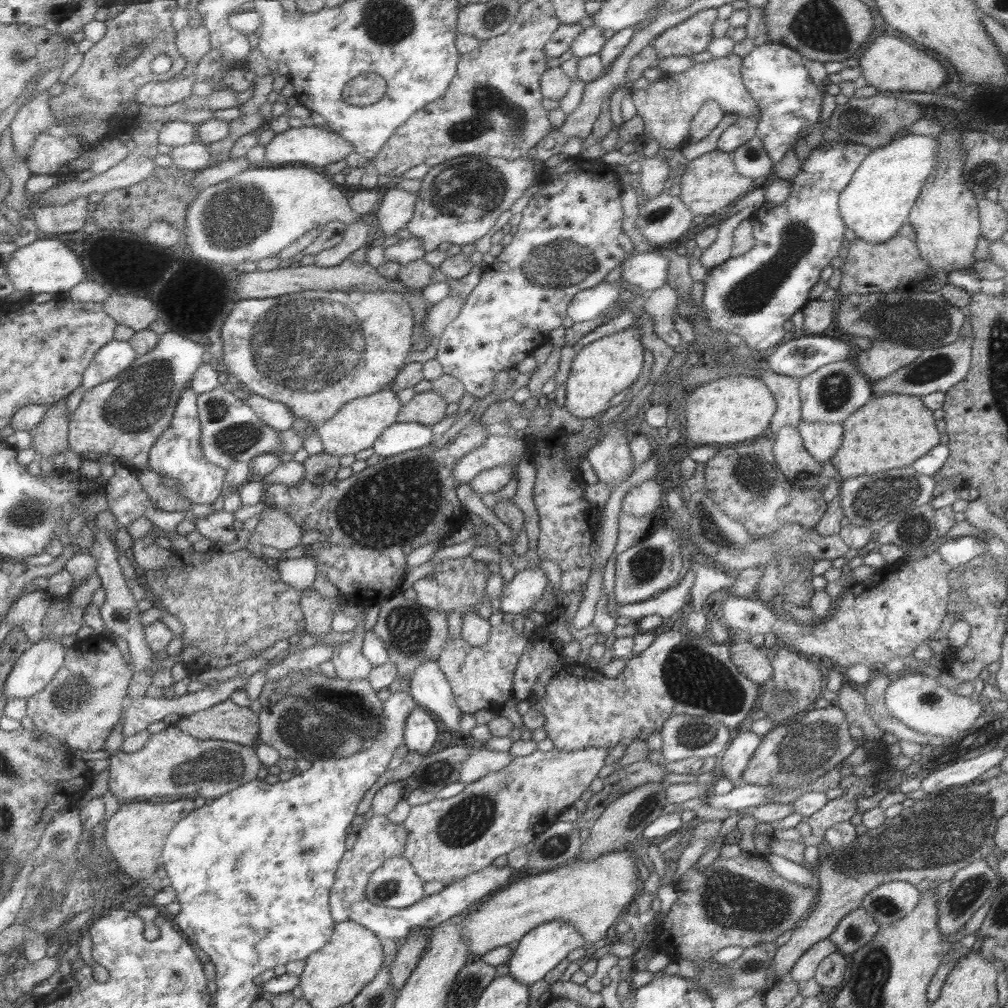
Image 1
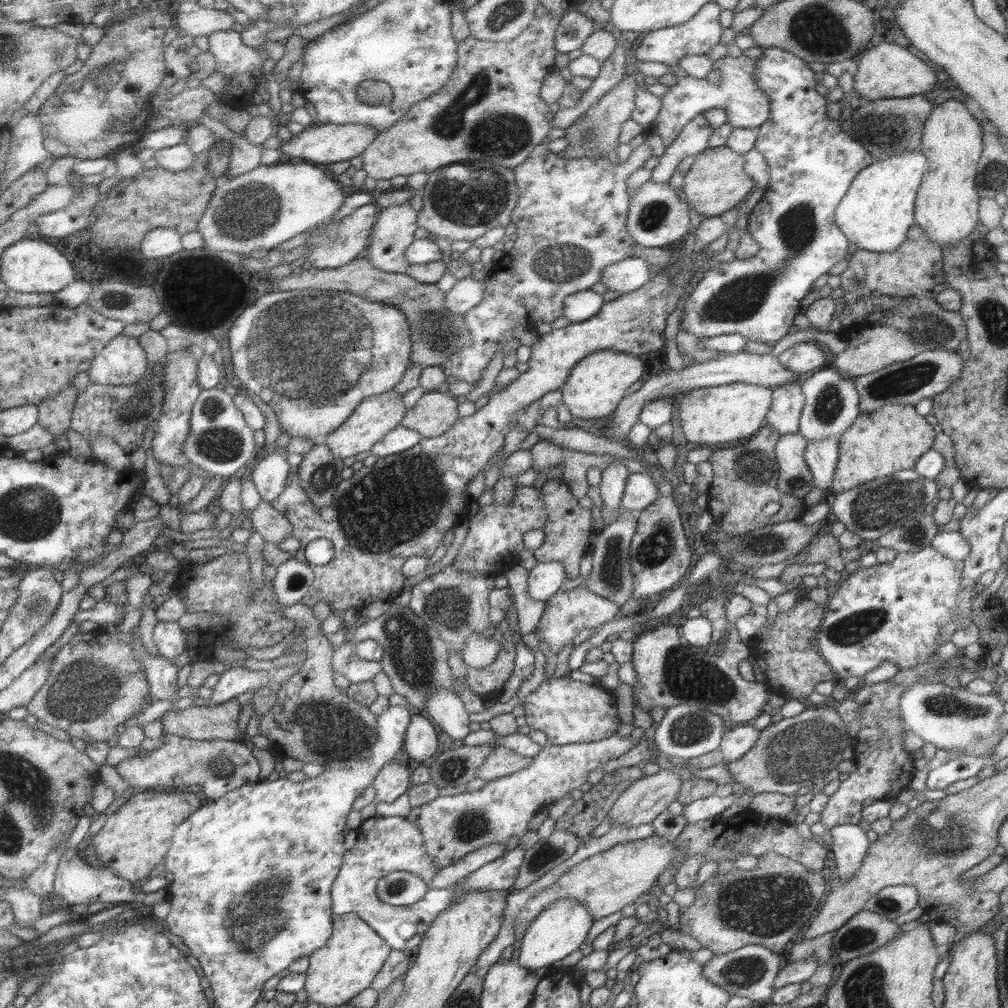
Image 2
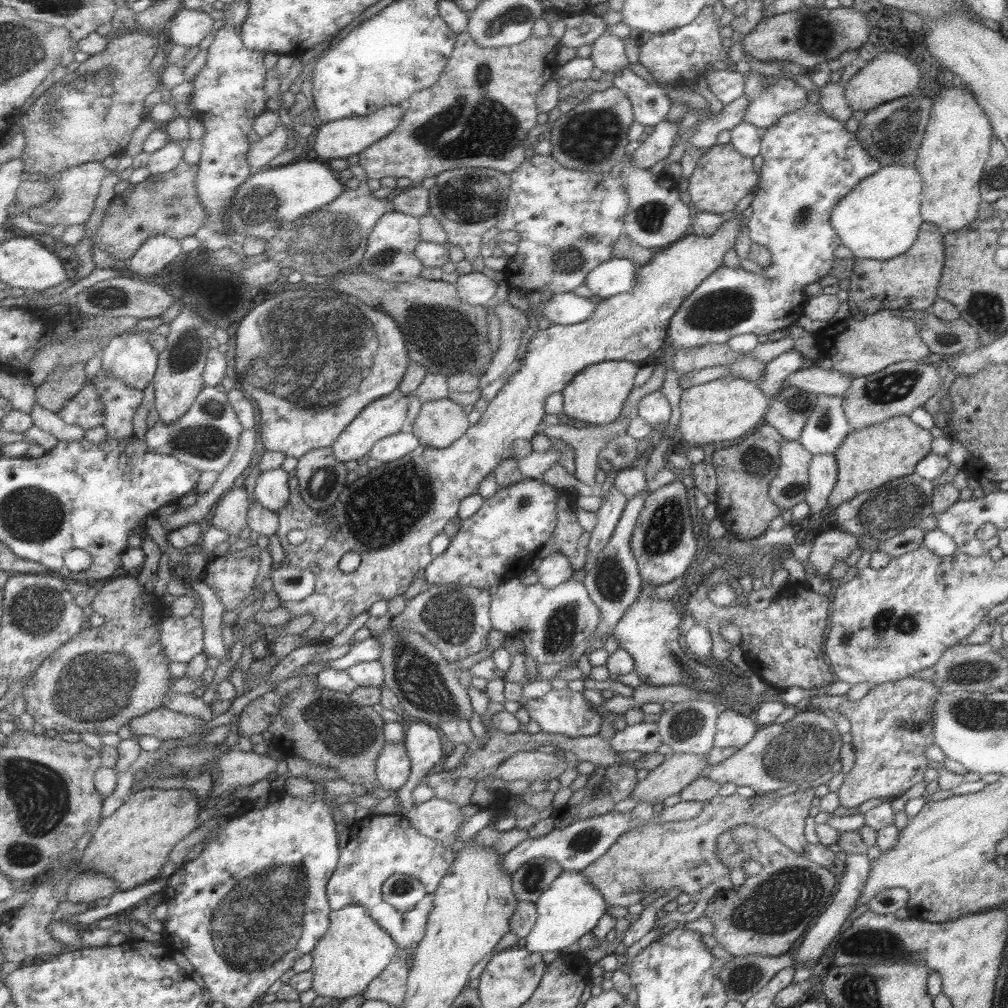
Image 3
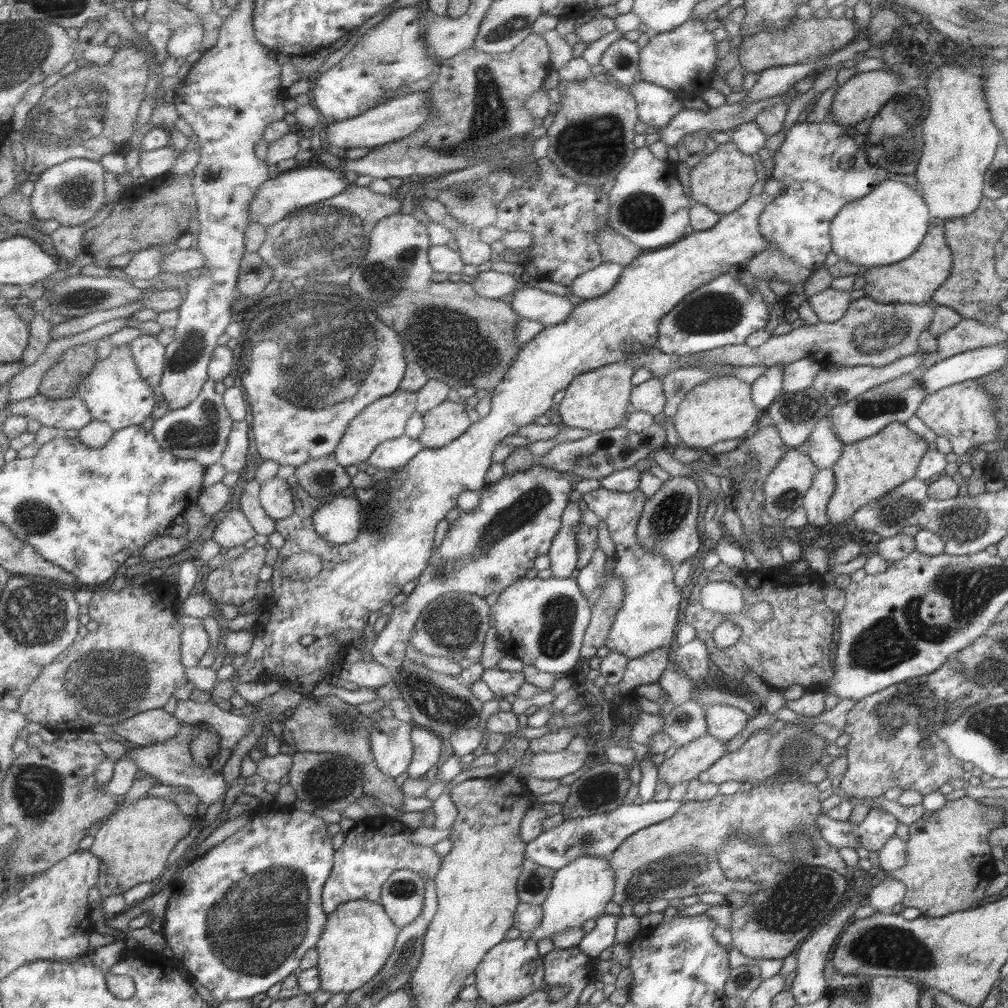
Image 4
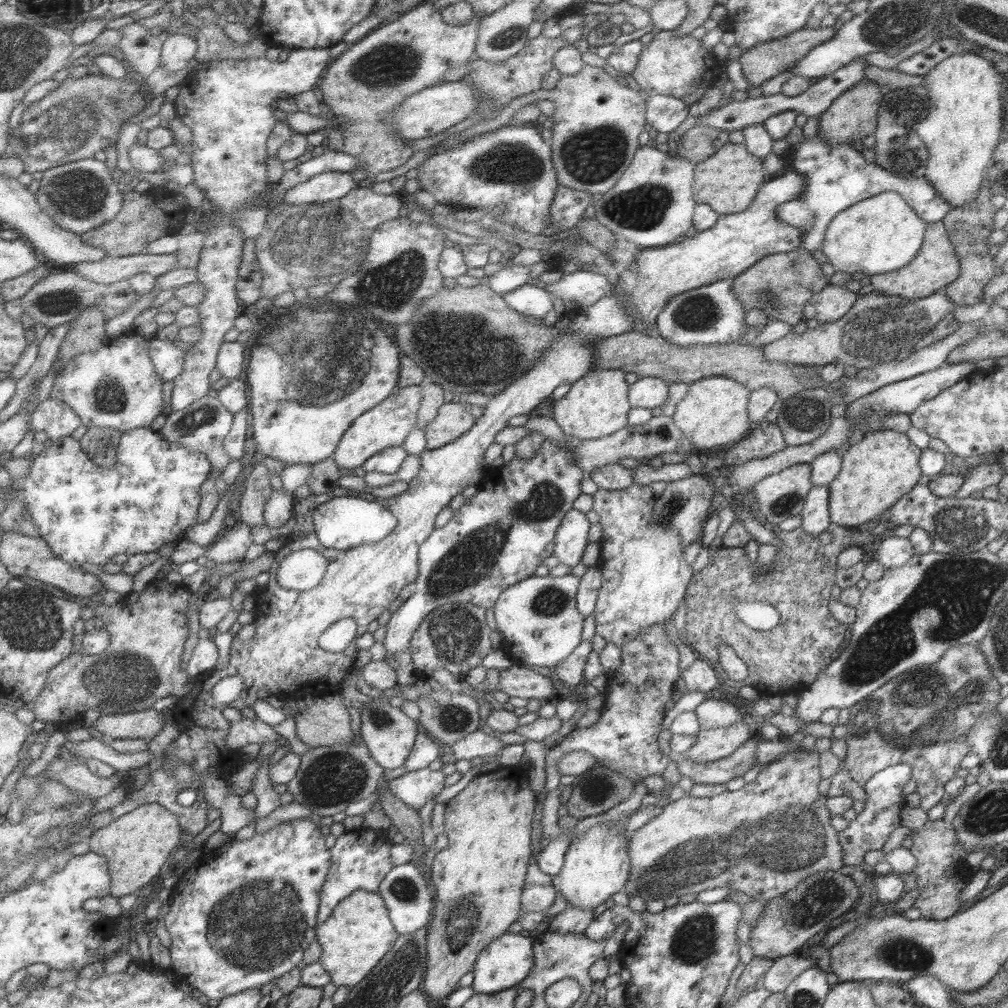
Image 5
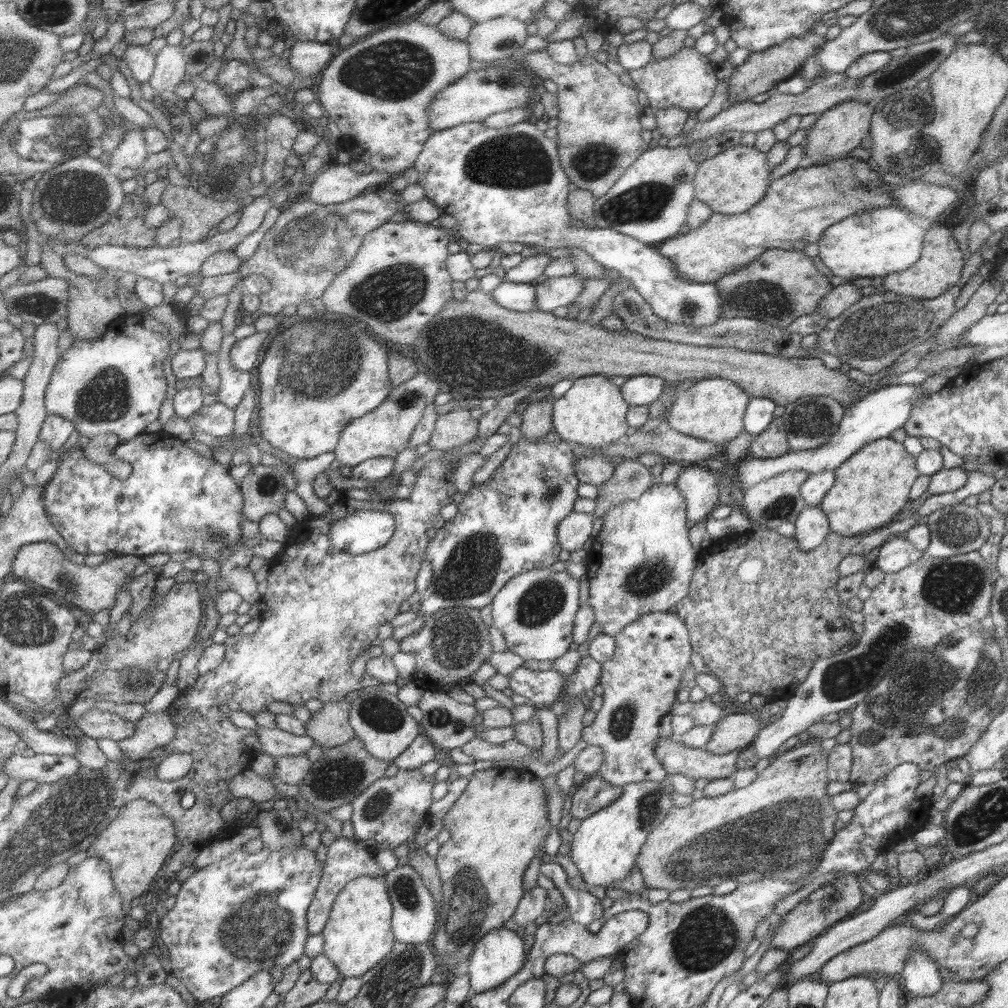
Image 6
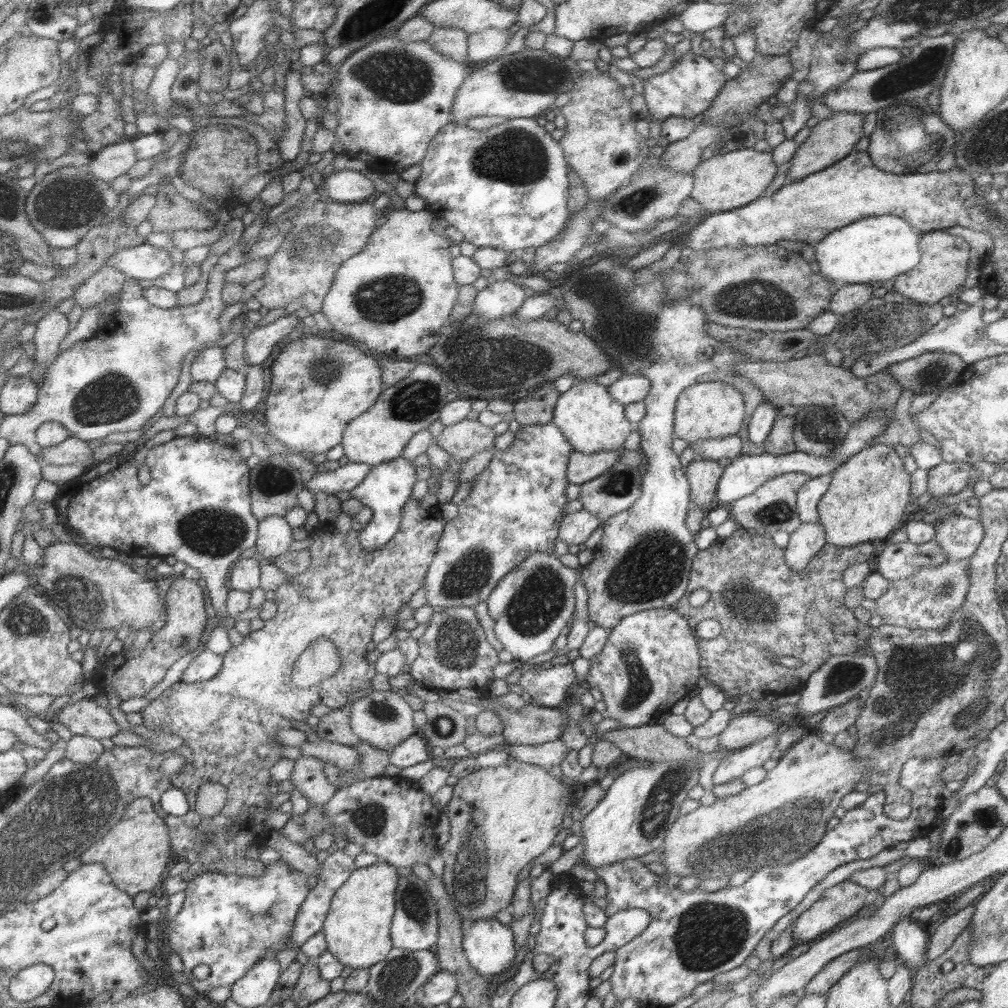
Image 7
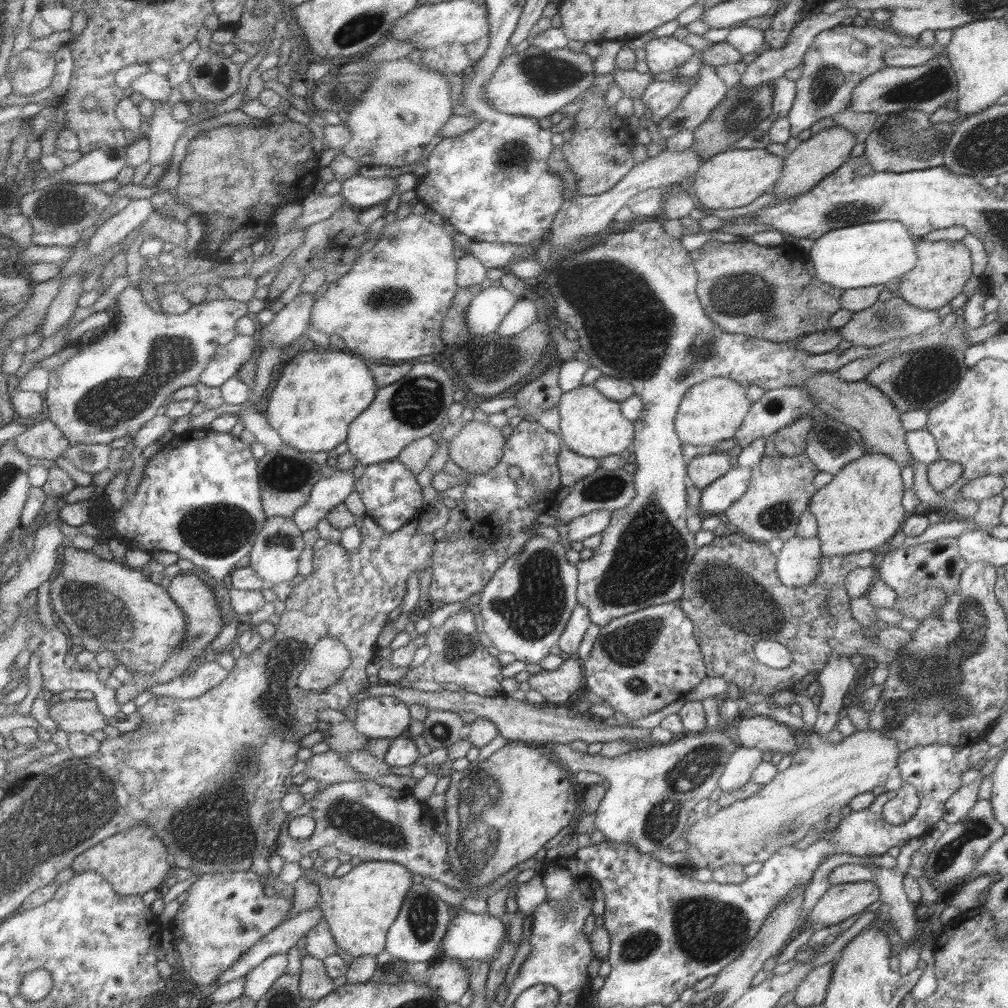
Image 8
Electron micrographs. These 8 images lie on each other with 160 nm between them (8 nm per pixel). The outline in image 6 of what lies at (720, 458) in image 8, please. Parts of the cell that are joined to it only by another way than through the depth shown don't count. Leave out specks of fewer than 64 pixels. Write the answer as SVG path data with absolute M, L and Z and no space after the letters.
M704 464L684 465L674 485L686 502L686 517L689 527L702 522L717 505L719 474L711 473Z

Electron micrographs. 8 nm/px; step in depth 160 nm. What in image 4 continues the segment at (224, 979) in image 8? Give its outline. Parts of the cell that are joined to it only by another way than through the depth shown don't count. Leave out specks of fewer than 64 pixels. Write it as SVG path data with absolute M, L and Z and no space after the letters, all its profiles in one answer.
M384 815L358 820L344 834L342 845L333 853L332 868L320 894L325 914L350 900L367 899L378 903L381 885L395 870L401 868L415 872L423 881L434 880L441 866L441 858L433 851L433 846L412 845L409 840L411 831Z

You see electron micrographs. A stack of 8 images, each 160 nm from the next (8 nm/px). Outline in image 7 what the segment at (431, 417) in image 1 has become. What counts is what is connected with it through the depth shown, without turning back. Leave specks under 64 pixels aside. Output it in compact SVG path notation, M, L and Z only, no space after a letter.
M466 417L457 424L444 426L435 440L450 458L465 463L474 454L494 448L495 437L491 427Z

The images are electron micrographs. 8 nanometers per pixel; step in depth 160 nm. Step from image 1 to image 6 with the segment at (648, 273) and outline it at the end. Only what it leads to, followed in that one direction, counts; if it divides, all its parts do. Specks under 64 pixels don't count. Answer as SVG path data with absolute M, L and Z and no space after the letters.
M577 274L535 284L535 309L552 313L555 308L570 304L581 293L583 284L584 279Z

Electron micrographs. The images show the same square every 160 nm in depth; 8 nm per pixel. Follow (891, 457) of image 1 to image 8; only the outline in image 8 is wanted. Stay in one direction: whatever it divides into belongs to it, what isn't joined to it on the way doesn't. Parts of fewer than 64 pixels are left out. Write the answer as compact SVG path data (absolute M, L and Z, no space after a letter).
M865 453L861 458L846 464L824 487L810 498L808 512L815 517L816 537L820 540L820 556L853 554L871 550L889 542L897 533L908 513L901 507L904 488L899 476L900 466L884 454Z

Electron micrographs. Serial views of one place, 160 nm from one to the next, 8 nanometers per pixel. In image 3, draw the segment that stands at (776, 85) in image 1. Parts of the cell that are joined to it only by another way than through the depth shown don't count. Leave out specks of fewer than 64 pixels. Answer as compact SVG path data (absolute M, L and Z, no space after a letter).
M806 102L799 110L784 114L773 126L765 129L760 140L759 155L763 157L763 164L757 171L755 195L745 223L752 242L766 243L771 264L764 270L764 277L723 264L709 274L696 290L683 299L669 320L666 344L673 347L673 354L707 343L723 344L737 334L782 334L793 325L803 315L806 302L804 287L830 274L835 260L833 252L841 245L841 240L830 225L831 211L858 182L877 172L880 167L877 159L865 152L856 135L821 111L818 103Z

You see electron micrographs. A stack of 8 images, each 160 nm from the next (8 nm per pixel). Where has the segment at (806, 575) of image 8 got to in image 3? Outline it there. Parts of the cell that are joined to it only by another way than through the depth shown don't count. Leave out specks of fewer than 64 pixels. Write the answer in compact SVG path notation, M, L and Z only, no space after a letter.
M813 454L808 466L808 489L804 501L809 512L818 513L827 508L827 502L836 481L837 465L833 454Z

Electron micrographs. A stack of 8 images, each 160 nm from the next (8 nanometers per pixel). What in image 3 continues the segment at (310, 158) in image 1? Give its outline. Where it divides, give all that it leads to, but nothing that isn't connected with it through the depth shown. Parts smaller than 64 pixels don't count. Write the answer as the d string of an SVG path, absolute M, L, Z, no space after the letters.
M387 105L363 116L340 118L324 123L315 123L314 131L309 139L309 148L315 150L319 158L346 158L359 154L370 144L387 136L396 126L399 126L403 116L403 105Z

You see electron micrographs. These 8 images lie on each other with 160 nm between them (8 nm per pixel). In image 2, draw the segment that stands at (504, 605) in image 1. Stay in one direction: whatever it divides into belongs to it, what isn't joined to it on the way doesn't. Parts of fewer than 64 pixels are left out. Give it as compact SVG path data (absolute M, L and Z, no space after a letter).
M559 561L540 562L528 571L527 594L538 602L545 602L558 591L567 578Z

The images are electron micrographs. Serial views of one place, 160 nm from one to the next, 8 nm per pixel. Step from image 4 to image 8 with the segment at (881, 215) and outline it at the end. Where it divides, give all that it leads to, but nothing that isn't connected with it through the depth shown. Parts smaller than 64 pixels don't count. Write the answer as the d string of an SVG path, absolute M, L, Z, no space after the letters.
M880 220L865 224L854 224L824 232L813 242L809 258L815 269L815 279L837 289L855 289L872 285L884 286L889 281L897 280L917 265L915 253L918 239L896 220Z

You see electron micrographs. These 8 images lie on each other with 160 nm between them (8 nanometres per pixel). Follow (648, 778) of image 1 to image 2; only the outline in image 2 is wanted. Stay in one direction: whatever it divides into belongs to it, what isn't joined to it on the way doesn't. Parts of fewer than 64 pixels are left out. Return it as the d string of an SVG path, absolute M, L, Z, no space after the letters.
M635 766L617 768L611 774L603 773L603 778L597 784L593 784L579 800L575 800L563 816L554 820L554 830L566 830L581 839L588 838L621 793L642 776L642 770Z

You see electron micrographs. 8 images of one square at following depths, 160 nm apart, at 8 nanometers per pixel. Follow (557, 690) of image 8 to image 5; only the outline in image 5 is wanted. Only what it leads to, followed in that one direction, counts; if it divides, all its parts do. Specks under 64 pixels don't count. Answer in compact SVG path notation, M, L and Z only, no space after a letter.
M512 663L509 668L499 671L497 690L509 697L537 698L543 702L555 694L548 677L533 671L533 667L519 663Z

